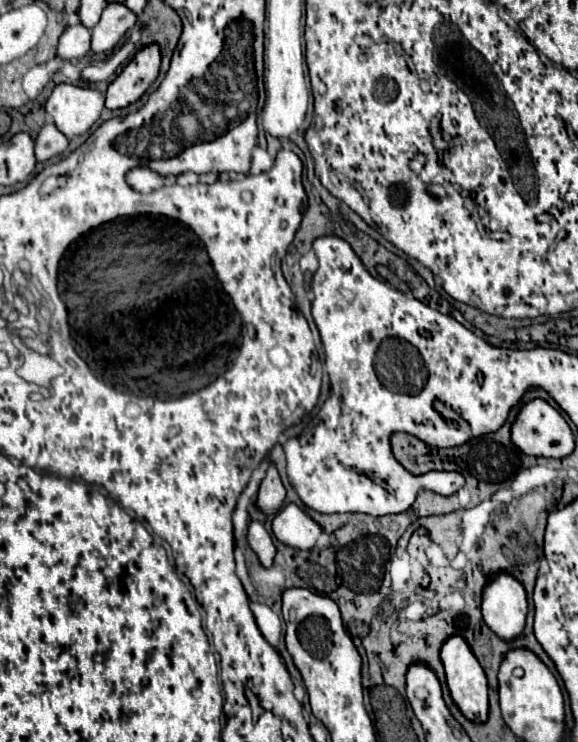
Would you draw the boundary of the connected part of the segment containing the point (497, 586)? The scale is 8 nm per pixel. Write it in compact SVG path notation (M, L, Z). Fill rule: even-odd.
M504 572L492 576L482 598L482 614L490 630L498 638L512 642L524 630L526 612L528 602L522 584Z

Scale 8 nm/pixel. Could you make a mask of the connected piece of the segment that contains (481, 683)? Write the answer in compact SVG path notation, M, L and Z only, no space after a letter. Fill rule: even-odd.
M460 636L448 638L442 646L442 664L446 670L446 680L448 680L448 690L454 700L454 704L460 708L460 712L470 720L470 722L486 722L488 720L488 682L482 666L474 658L472 650Z

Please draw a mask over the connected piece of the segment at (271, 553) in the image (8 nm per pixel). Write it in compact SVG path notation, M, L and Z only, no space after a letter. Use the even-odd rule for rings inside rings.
M252 522L248 528L248 544L258 554L262 566L272 566L272 560L276 556L276 548L272 544L272 536L266 532L266 528L260 522Z

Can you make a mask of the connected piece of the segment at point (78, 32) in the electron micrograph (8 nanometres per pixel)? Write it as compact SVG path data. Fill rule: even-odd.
M76 24L64 30L60 36L60 42L56 46L56 56L62 60L78 60L86 56L90 50L90 30L84 30L84 26Z

